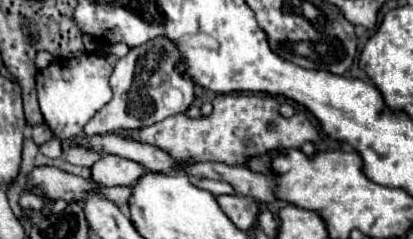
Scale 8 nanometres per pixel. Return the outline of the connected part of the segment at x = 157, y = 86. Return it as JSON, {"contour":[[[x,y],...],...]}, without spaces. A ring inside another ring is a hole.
{"contour":[[[168,37],[150,39],[144,45],[132,47],[130,53],[114,65],[110,75],[112,99],[106,103],[92,119],[86,123],[86,135],[102,135],[102,133],[122,133],[122,131],[138,131],[142,127],[154,125],[170,115],[186,113],[188,107],[196,99],[196,83],[190,75],[178,73],[176,65],[182,63],[182,53]]]}

